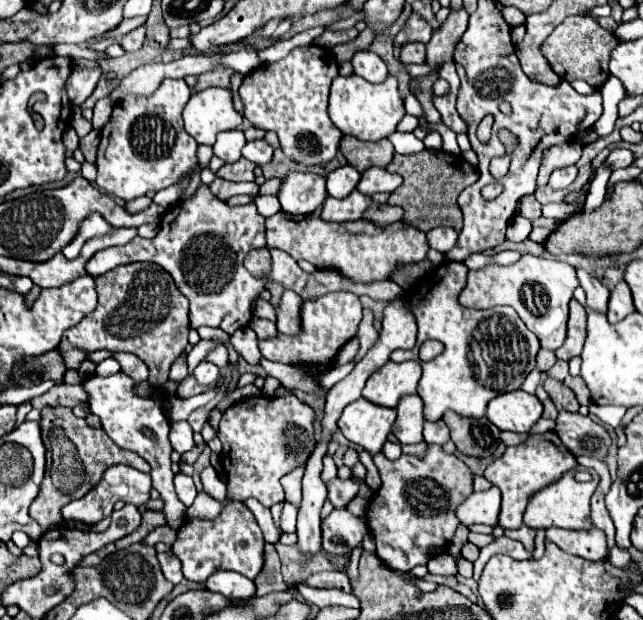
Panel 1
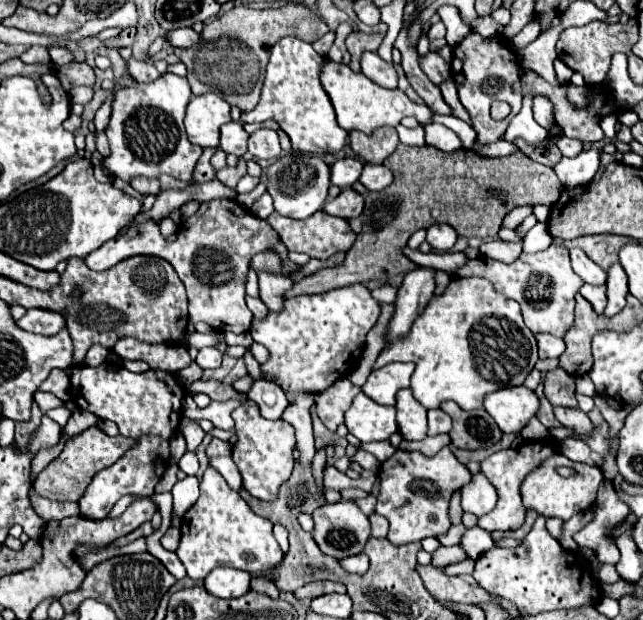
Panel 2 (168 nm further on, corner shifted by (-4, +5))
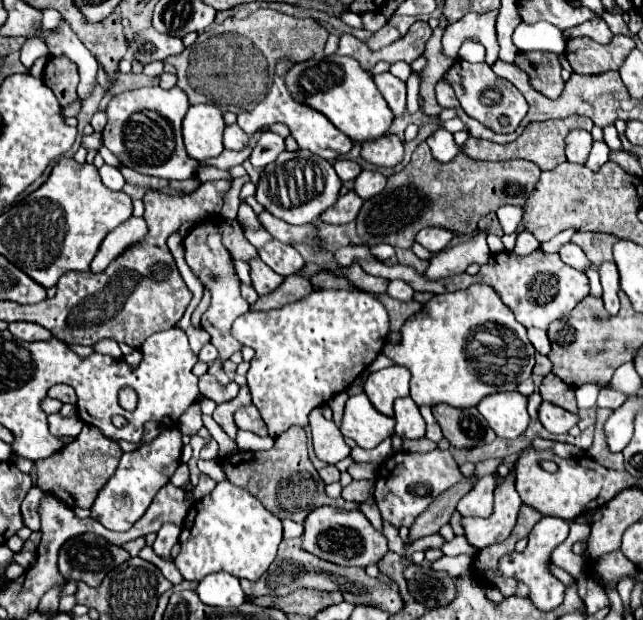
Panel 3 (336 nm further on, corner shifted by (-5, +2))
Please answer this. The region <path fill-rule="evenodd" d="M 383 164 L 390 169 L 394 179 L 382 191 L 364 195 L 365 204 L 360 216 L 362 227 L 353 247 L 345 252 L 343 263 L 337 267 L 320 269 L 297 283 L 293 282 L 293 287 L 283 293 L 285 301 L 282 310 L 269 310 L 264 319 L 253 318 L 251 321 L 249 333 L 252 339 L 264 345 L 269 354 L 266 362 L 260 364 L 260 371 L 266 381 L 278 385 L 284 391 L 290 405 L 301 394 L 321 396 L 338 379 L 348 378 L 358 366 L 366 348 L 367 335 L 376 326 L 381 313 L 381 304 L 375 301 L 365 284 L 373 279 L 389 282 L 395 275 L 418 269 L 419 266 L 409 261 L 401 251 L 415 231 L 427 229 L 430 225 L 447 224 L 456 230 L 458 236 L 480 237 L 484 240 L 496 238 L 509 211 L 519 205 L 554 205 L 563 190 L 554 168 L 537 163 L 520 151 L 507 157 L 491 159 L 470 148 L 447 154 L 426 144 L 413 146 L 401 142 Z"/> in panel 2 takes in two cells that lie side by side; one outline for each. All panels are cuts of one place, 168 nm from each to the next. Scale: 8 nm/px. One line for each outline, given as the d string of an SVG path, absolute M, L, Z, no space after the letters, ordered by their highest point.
M399 143L396 151L388 156L383 164L393 174L393 181L382 191L368 192L364 195L365 204L361 213L362 227L359 230L353 247L345 252L345 259L337 267L320 269L313 275L307 275L301 281L293 282L293 287L283 293L284 300L299 295L315 295L326 293L331 289L346 287L354 283L366 284L371 280L389 282L395 275L409 273L418 269L418 265L409 261L402 253L409 236L415 231L427 229L430 225L447 224L456 230L458 236L480 237L486 240L496 238L502 221L509 211L519 205L554 205L561 195L563 186L554 172L554 168L537 163L520 151L507 157L483 157L475 150L463 148L454 153L444 153L434 147L423 144L421 146Z
M354 283L346 287L331 289L326 293L299 295L286 299L280 311L268 311L264 319L253 318L249 333L254 342L261 343L268 350L268 359L260 364L264 379L278 385L284 391L289 404L301 394L321 396L342 377L348 378L354 371L360 356L366 348L367 335L376 326L380 317L381 304L376 302L365 284Z

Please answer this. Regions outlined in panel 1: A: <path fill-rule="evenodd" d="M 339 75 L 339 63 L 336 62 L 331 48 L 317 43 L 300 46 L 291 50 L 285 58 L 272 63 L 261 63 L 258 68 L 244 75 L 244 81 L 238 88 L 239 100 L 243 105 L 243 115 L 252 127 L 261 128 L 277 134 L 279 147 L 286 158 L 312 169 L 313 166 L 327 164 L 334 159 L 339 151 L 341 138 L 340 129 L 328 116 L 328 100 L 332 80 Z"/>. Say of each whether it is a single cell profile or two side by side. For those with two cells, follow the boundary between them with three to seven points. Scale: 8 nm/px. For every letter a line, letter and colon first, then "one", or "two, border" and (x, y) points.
A: one

